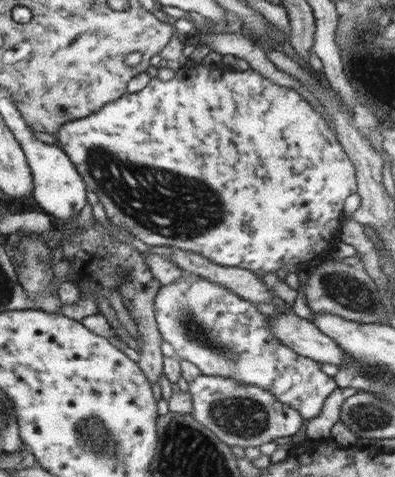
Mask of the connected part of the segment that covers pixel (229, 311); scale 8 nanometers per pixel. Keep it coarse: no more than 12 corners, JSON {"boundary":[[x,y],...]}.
{"boundary":[[183,270],[161,338],[207,376],[262,388],[306,421],[338,386],[252,302]]}

